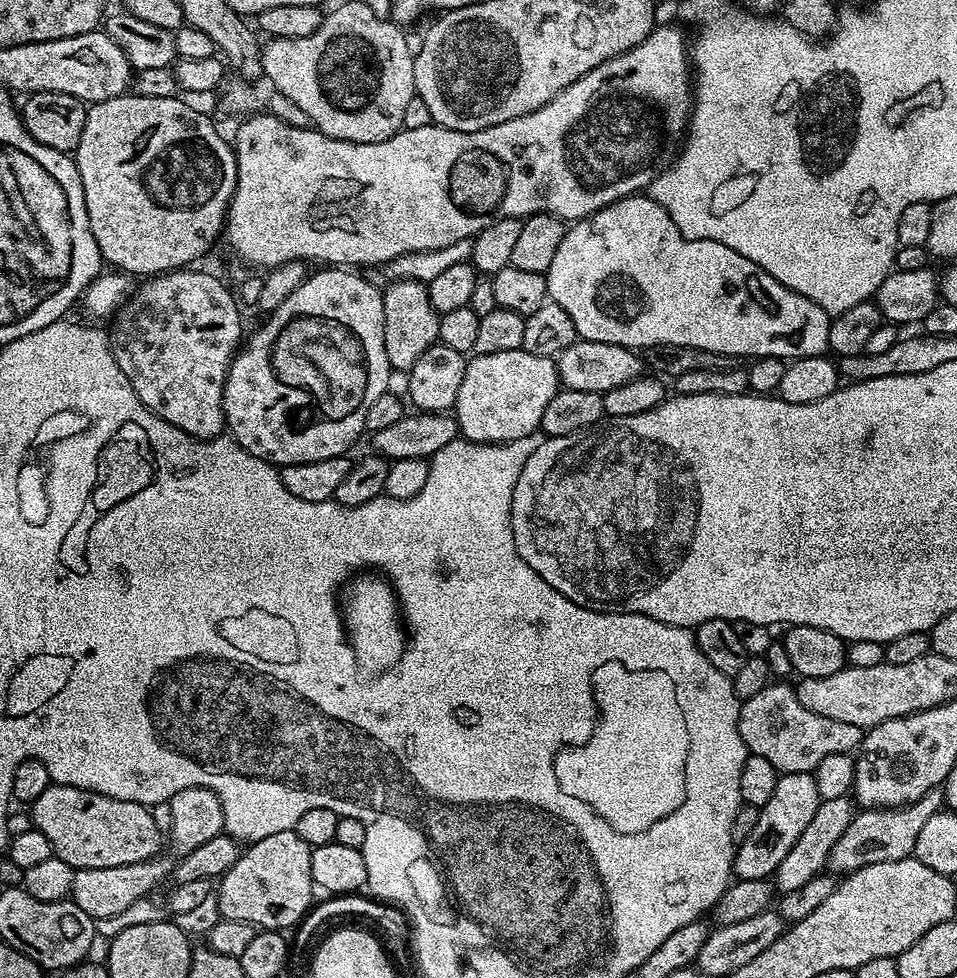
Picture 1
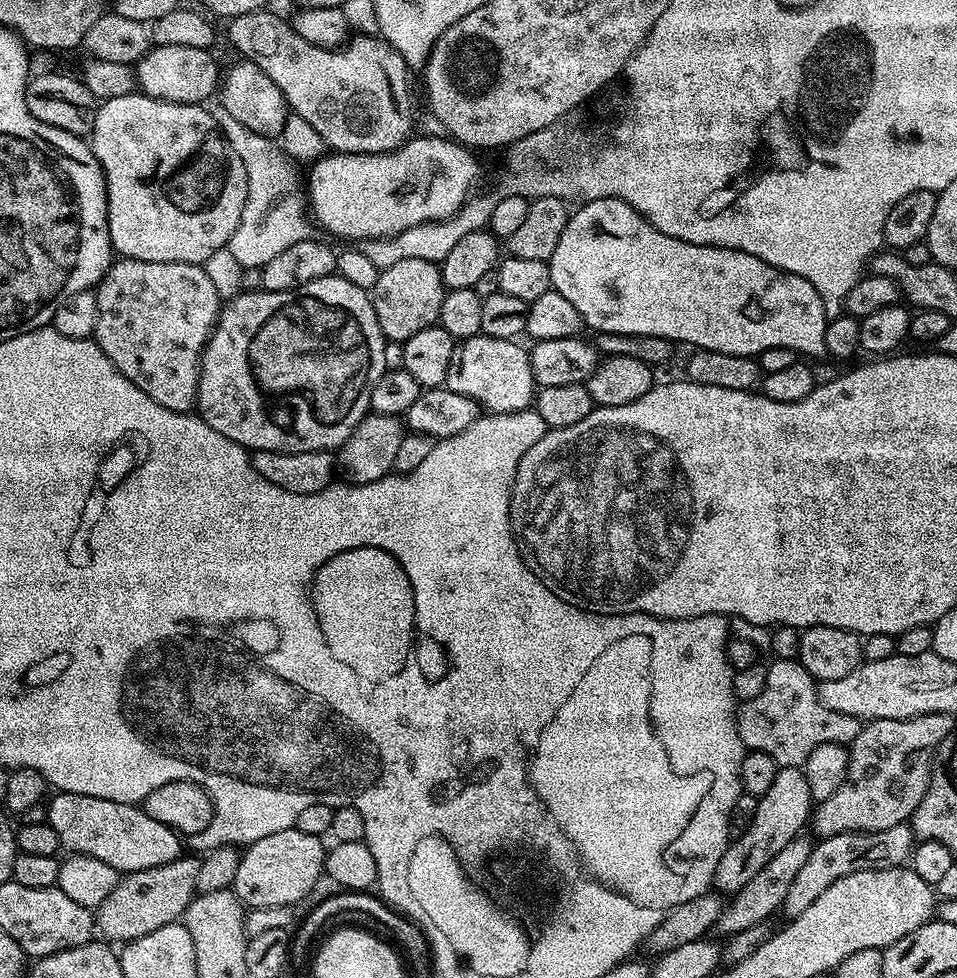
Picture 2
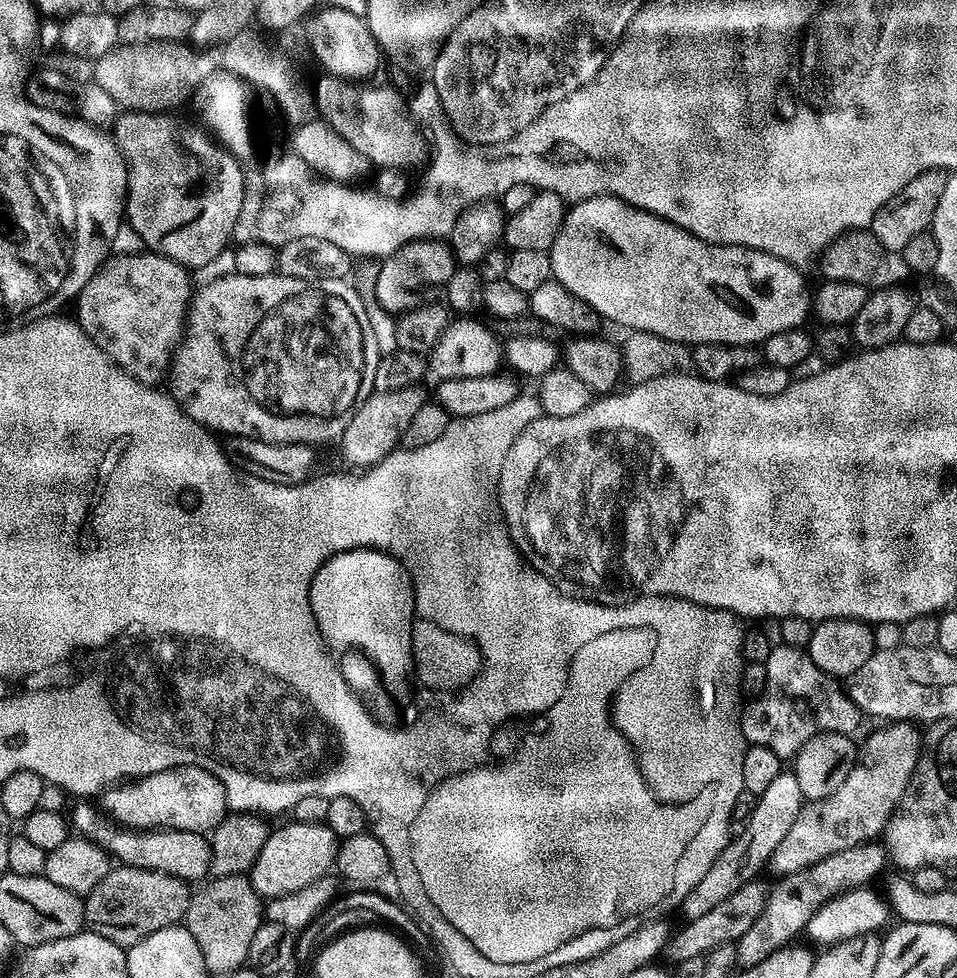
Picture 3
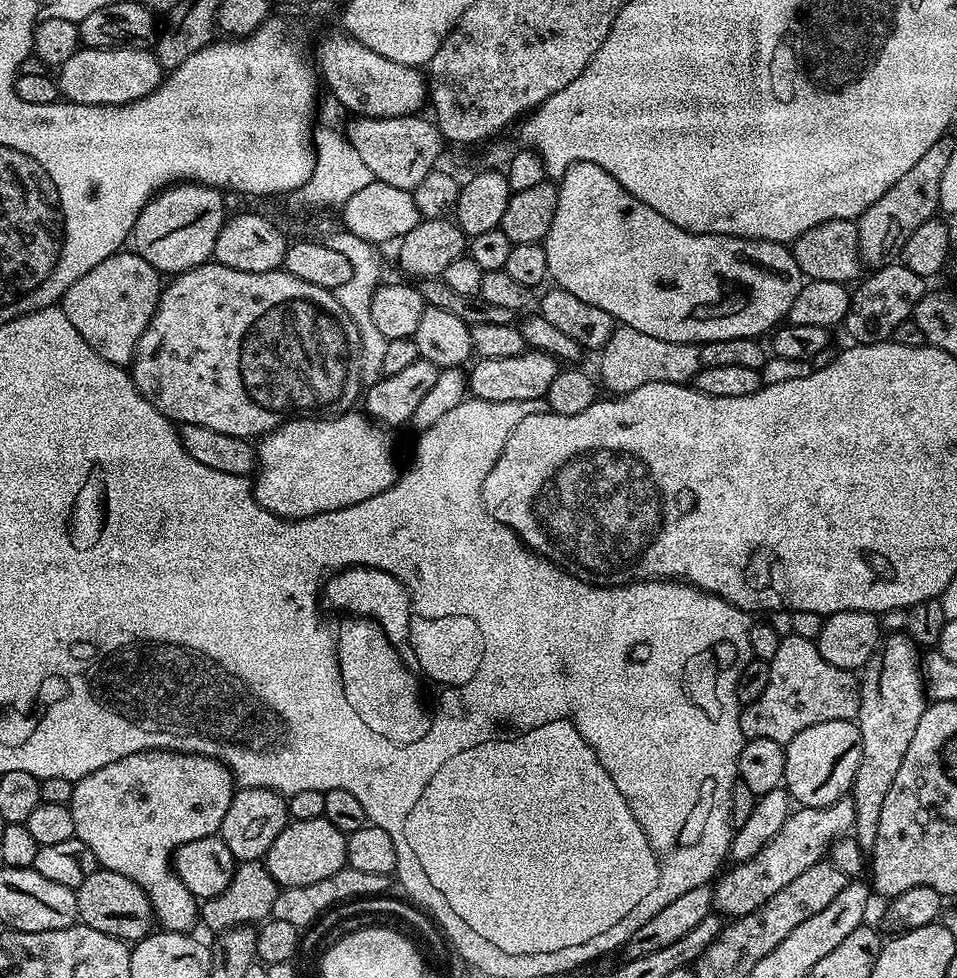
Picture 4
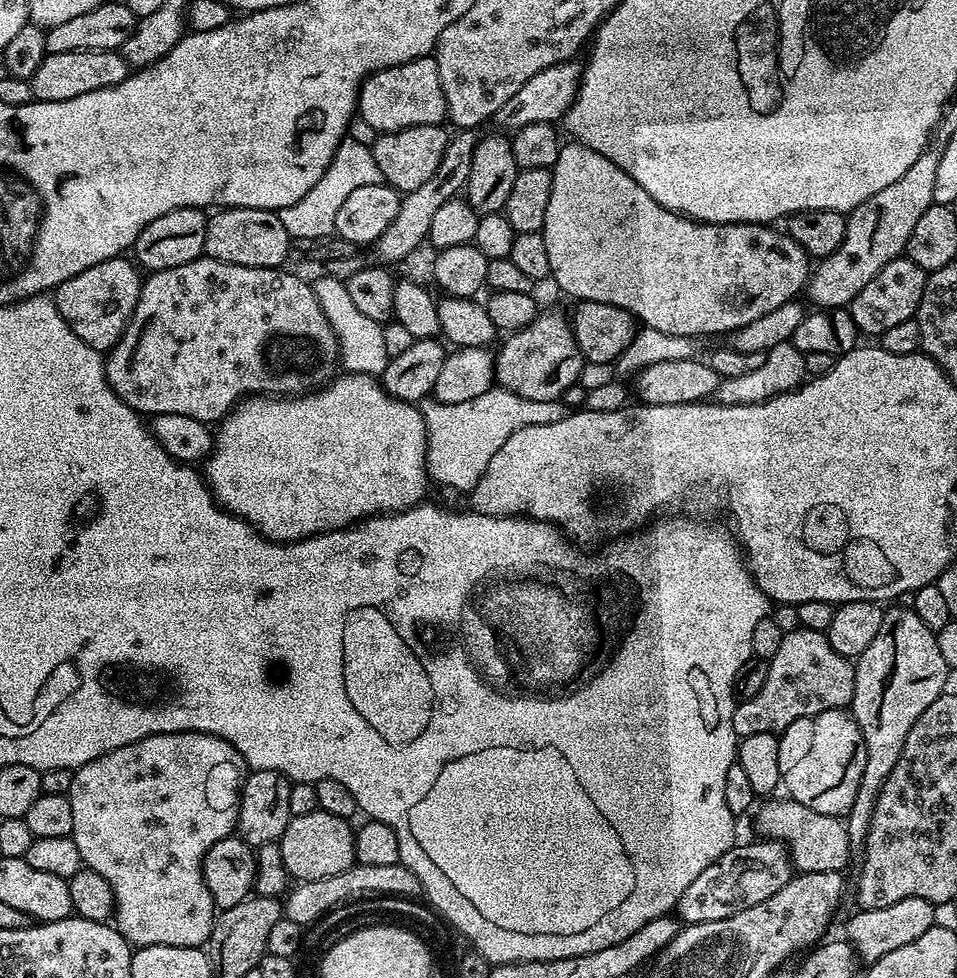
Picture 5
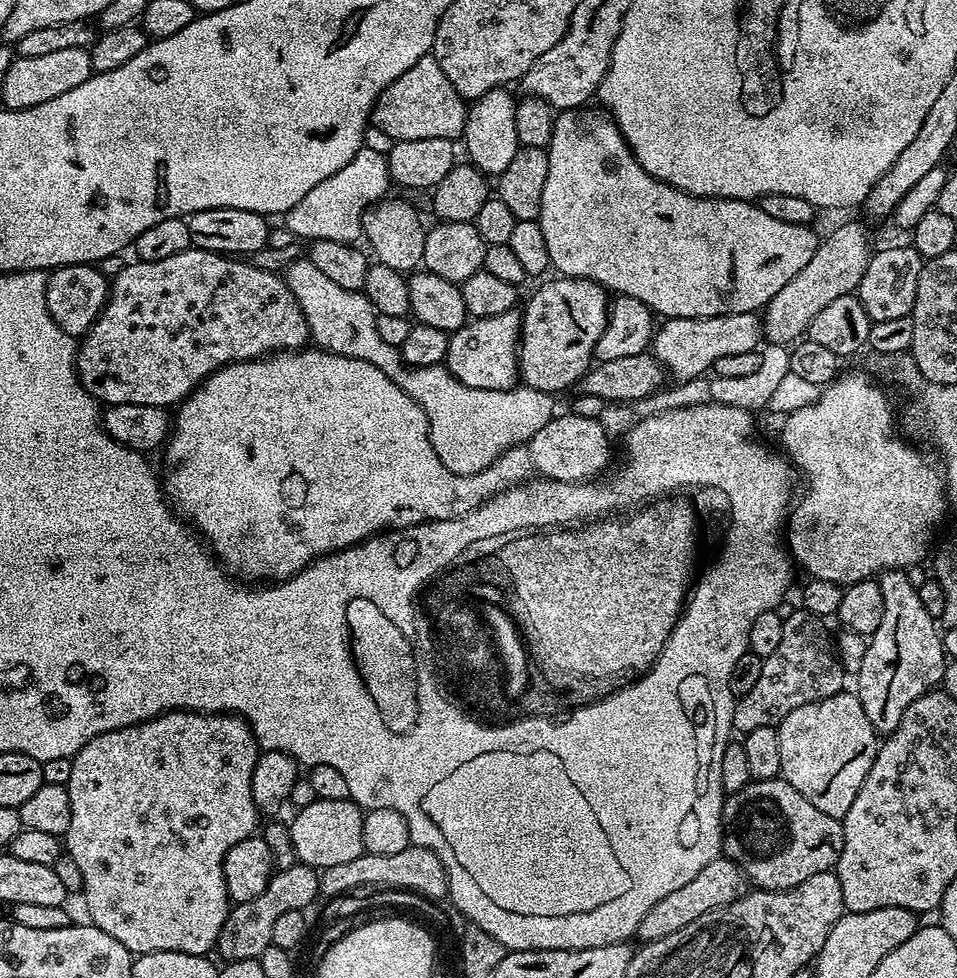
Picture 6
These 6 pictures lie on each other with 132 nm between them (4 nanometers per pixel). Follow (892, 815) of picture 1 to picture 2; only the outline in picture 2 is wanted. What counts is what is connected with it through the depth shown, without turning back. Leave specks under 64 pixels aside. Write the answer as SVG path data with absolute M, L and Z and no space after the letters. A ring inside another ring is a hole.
M911 823L890 826L890 830L877 832L847 832L817 839L812 846L810 858L802 870L798 870L798 878L794 878L790 886L790 894L786 894L782 909L785 917L791 918L802 914L822 894L826 894L829 886L834 886L838 878L846 878L855 872L866 870L882 870L883 868L899 868L911 857L914 847L914 833Z

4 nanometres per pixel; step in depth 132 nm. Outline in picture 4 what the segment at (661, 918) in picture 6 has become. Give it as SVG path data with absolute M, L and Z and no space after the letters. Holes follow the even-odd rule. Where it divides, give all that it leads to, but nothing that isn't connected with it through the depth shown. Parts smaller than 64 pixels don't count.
M851 798L834 802L828 808L797 807L788 815L786 822L782 822L782 830L778 830L772 841L762 850L758 850L754 858L733 863L733 868L728 873L725 871L715 881L712 888L713 909L724 918L745 916L758 910L758 906L774 898L774 894L778 894L782 886L794 882L798 874L821 863L822 858L829 855L832 843L841 836L849 835L855 827L854 802Z

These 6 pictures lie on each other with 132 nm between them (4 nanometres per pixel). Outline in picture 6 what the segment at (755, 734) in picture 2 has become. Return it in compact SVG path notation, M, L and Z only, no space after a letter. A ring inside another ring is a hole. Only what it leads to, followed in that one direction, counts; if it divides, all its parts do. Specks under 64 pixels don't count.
M797 610L784 621L782 639L774 654L764 657L762 675L754 690L733 703L732 727L737 733L776 728L786 714L790 714L790 710L798 710L798 706L806 706L845 691L846 673L840 667L833 637L828 637L824 624L821 617L803 610Z

